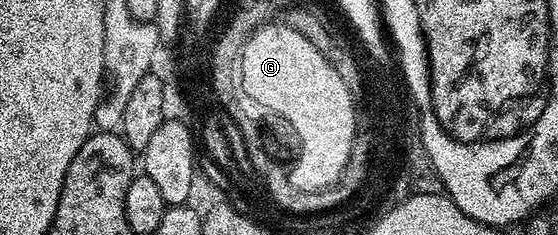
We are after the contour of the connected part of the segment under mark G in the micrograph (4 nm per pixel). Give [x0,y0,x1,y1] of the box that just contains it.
[240,23,356,191]

